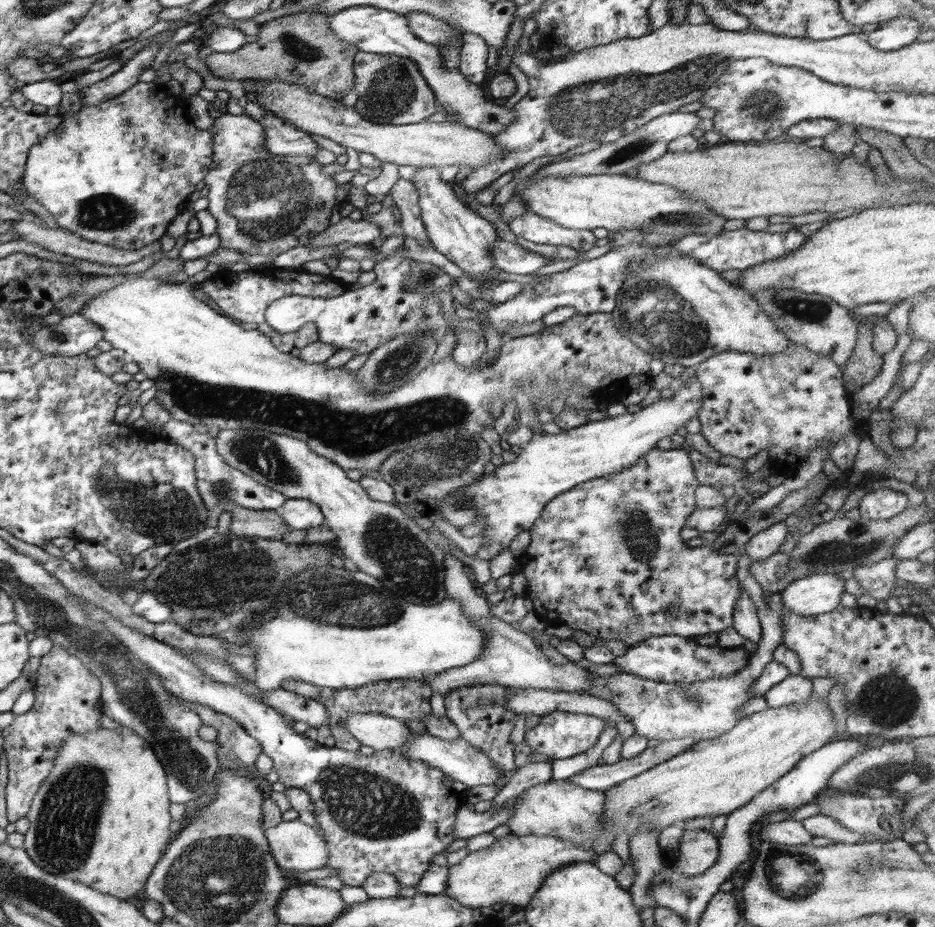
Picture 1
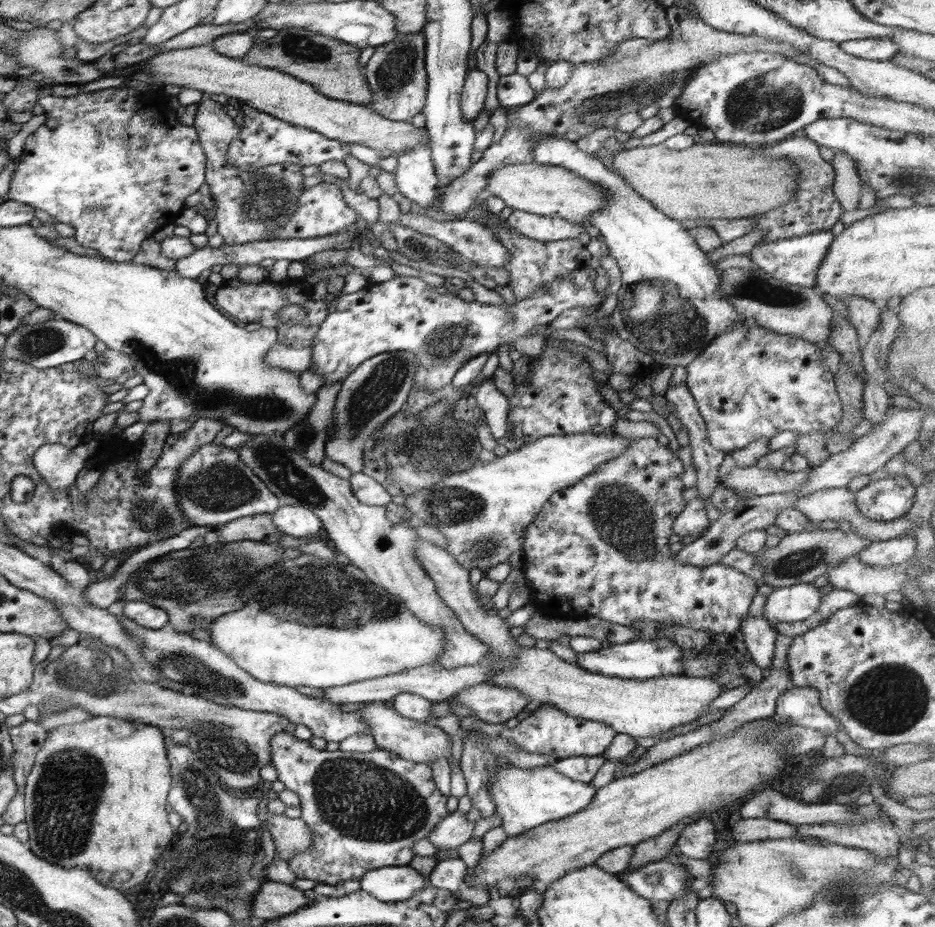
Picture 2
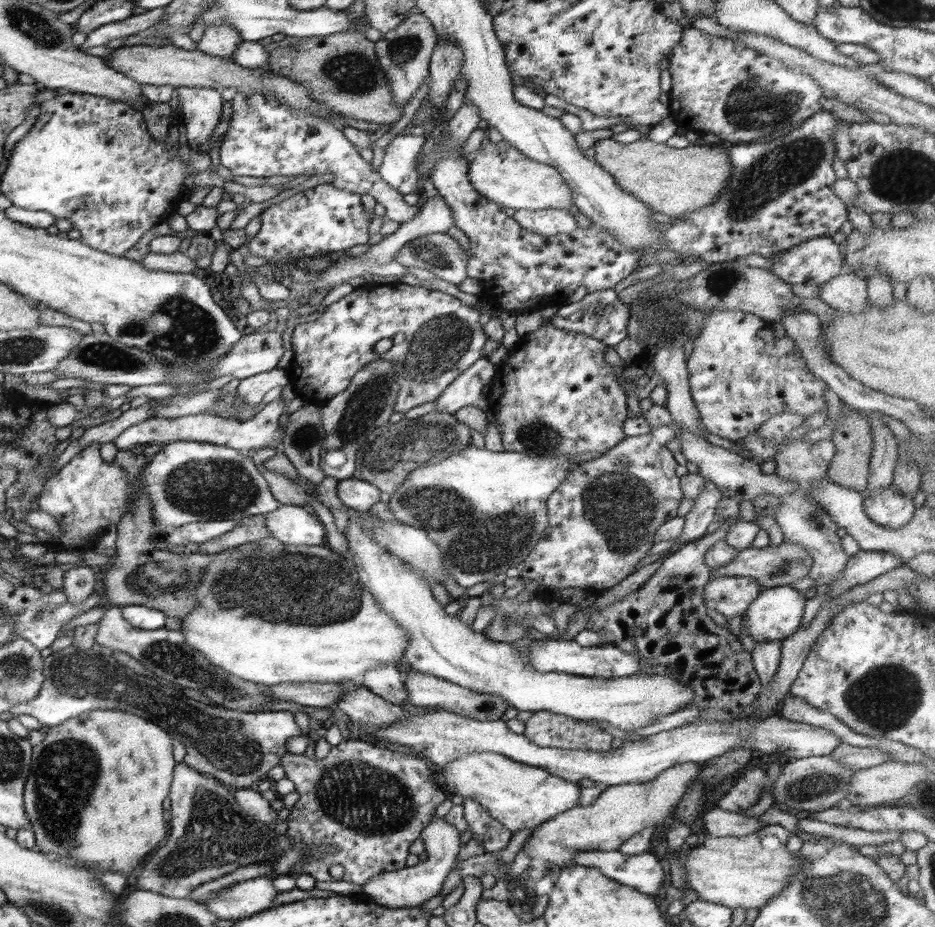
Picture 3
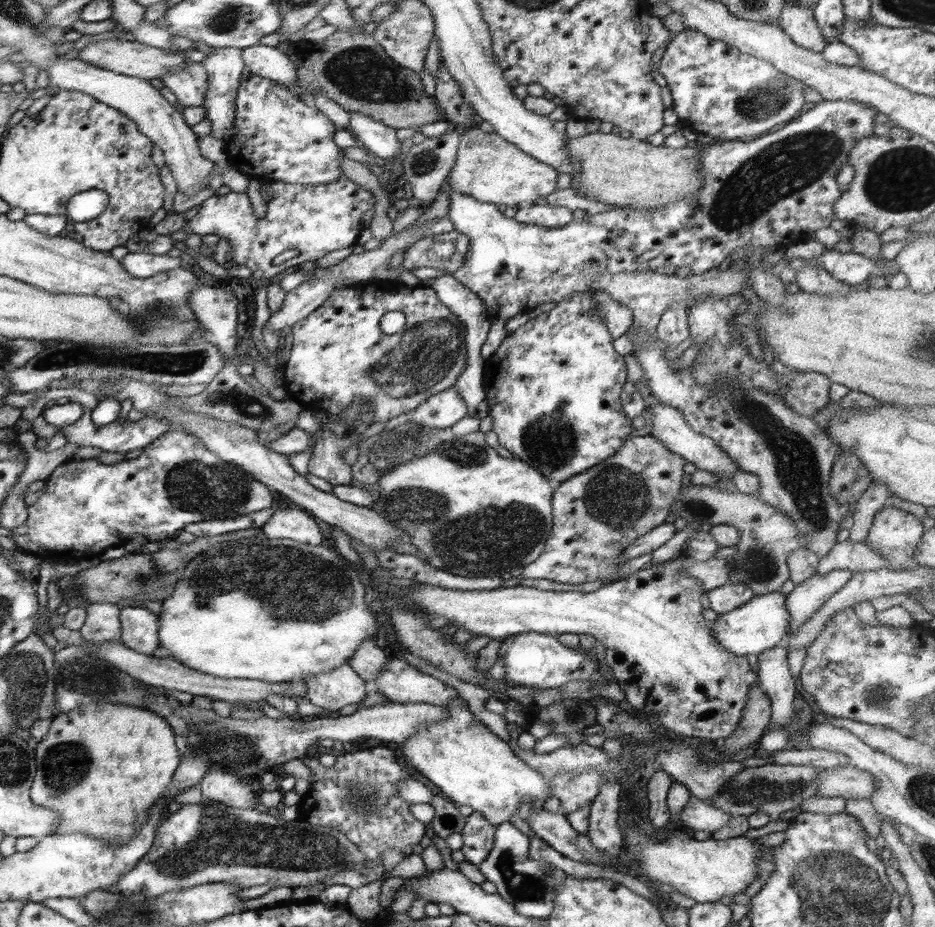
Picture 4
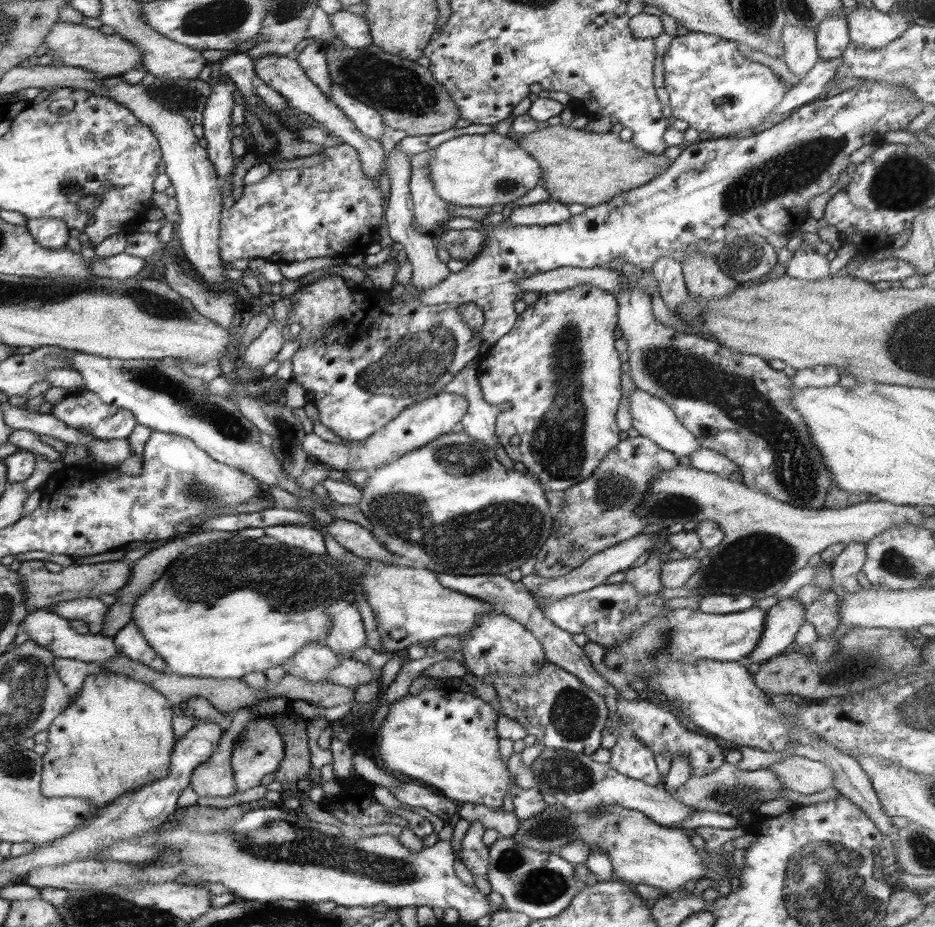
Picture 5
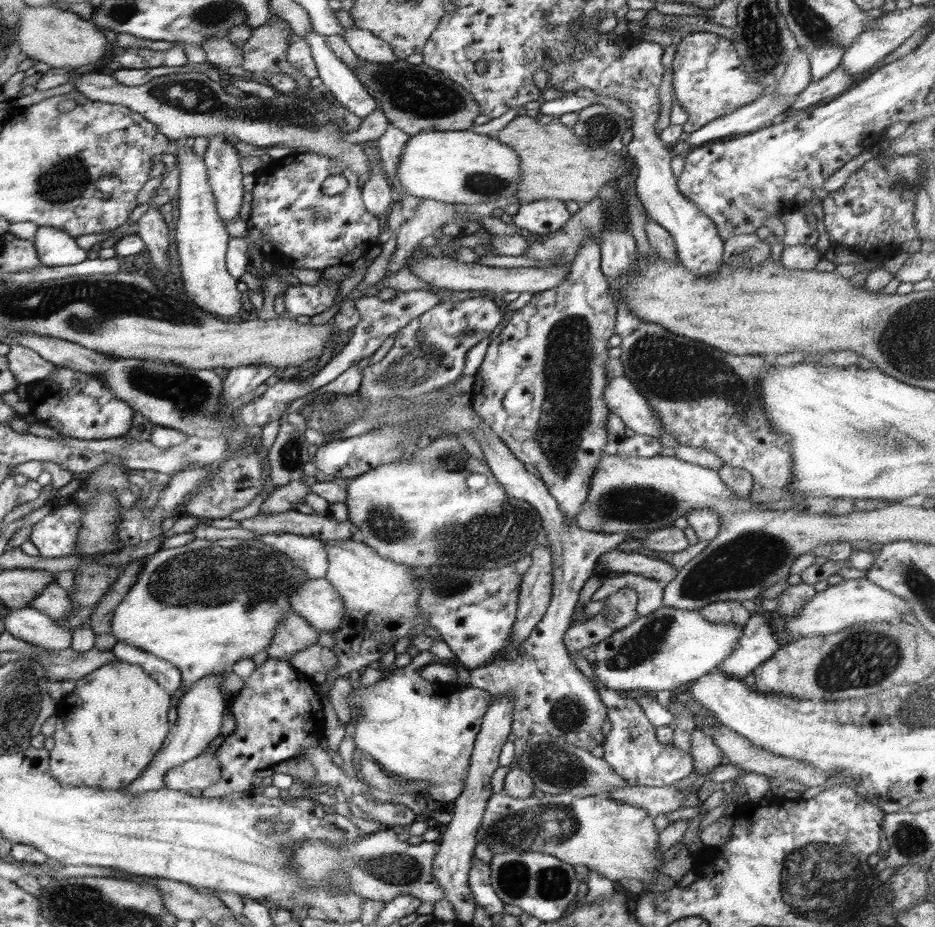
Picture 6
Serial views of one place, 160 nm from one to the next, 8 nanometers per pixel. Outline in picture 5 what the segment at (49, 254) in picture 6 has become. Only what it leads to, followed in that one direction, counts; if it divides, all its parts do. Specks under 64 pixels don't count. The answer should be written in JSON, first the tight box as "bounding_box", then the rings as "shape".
{"bounding_box":[25,218,69,249],"shape":[[[33,218],[25,224],[30,233],[40,243],[49,249],[67,247],[69,228],[62,219]]]}

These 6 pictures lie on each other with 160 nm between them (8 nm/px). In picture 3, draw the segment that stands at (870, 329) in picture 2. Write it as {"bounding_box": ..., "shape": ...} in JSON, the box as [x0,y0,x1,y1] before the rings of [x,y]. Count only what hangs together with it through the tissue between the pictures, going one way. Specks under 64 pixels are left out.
{"bounding_box":[819,273,868,314],"shape":[[[844,273],[819,284],[820,300],[840,313],[856,314],[868,305],[867,280],[855,273]]]}

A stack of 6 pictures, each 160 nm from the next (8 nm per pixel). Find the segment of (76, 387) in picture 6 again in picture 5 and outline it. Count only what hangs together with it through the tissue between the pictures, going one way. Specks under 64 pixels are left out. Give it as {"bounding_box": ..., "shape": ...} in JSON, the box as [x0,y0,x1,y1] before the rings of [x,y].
{"bounding_box":[46,389,138,441],"shape":[[[85,389],[67,394],[61,402],[54,406],[47,406],[46,409],[57,420],[64,422],[66,426],[76,428],[76,430],[86,430],[88,434],[92,434],[92,436],[100,441],[128,438],[138,424],[138,420],[132,415],[131,411],[112,407],[104,403],[94,392]]]}

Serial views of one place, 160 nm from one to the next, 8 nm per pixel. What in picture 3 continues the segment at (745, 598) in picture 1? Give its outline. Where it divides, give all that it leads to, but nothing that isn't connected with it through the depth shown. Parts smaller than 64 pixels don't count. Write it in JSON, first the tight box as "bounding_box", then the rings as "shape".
{"bounding_box":[751,640,781,686],"shape":[[[781,640],[758,641],[751,651],[751,655],[752,665],[763,686],[774,682],[781,658]]]}

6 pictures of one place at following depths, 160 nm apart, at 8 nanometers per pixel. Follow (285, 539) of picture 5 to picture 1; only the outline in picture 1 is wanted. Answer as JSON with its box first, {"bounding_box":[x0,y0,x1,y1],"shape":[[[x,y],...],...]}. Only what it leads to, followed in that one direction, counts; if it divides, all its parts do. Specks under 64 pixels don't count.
{"bounding_box":[278,499,324,530],"shape":[[[286,499],[278,511],[283,522],[294,530],[308,530],[324,523],[321,508],[311,500]]]}

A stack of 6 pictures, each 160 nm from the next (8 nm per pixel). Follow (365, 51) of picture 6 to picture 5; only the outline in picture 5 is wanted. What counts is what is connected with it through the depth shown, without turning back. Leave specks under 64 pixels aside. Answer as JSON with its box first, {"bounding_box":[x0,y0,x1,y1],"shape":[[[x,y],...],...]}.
{"bounding_box":[329,8,372,50],"shape":[[[340,8],[339,11],[329,16],[336,37],[346,46],[360,50],[372,43],[367,20],[359,14]]]}

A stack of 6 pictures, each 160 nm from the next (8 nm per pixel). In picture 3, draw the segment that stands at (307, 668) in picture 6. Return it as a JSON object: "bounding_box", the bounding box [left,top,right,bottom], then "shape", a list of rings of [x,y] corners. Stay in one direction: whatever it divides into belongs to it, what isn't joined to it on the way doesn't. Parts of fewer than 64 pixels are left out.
{"bounding_box":[404,670,511,722],"shape":[[[412,670],[407,674],[404,678],[404,684],[409,694],[408,704],[425,707],[438,706],[448,712],[455,712],[460,716],[481,720],[482,722],[500,720],[504,712],[511,708],[510,703],[506,702],[504,697],[479,693],[416,670]]]}

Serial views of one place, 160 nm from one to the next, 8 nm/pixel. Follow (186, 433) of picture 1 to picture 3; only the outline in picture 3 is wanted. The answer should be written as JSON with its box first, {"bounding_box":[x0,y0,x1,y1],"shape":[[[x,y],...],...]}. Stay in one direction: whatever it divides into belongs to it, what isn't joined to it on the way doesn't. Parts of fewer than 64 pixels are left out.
{"bounding_box":[139,442,279,537],"shape":[[[172,442],[144,465],[139,483],[152,507],[156,537],[192,522],[236,520],[267,514],[279,507],[267,480],[248,455],[204,442]]]}

